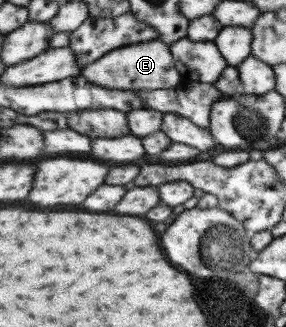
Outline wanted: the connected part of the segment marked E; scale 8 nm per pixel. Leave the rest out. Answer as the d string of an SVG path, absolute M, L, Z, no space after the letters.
M160 41L116 49L114 53L108 53L96 63L88 65L82 75L96 85L106 85L108 89L170 89L182 81L182 75L174 65L170 47Z

